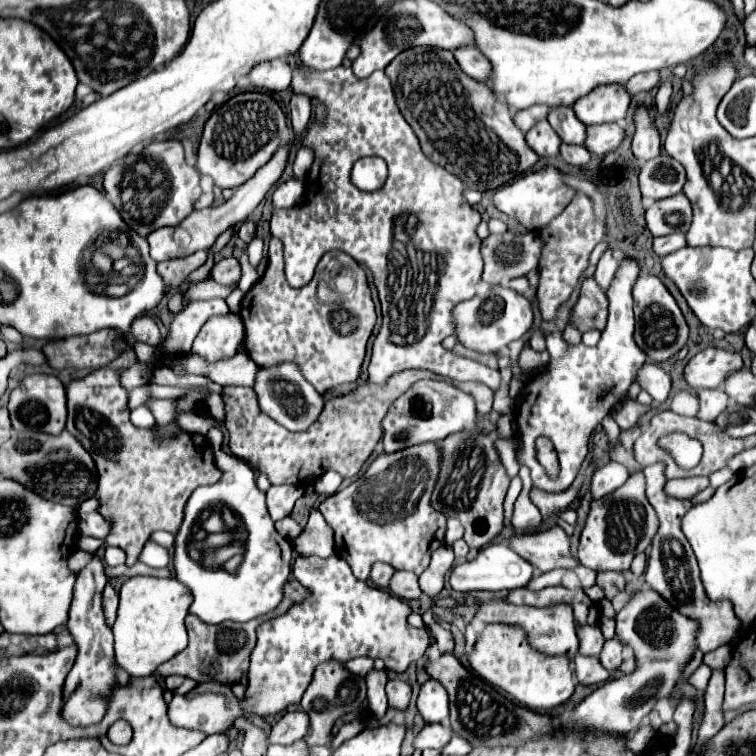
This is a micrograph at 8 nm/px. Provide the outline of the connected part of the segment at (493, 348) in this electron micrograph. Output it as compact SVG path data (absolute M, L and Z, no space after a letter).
M501 284L491 286L485 294L477 294L471 300L457 304L453 316L455 316L455 336L459 344L479 354L497 354L501 348L519 340L533 324L531 302L523 294Z

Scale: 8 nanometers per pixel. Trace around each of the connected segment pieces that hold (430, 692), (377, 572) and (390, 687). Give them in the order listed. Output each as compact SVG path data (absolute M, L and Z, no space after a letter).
M427 680L417 696L417 710L425 722L443 722L449 718L447 692L437 680Z
M377 562L377 564L373 564L369 578L371 578L379 588L387 588L387 584L389 584L389 580L391 580L393 572L395 572L395 570L393 570L389 564Z
M393 678L387 682L385 686L387 692L387 702L391 708L399 708L399 710L407 710L409 706L409 698L411 698L411 686L399 678Z

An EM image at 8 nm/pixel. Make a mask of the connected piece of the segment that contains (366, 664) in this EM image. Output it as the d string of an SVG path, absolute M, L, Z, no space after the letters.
M355 658L355 660L349 660L347 664L343 664L343 668L351 674L365 678L373 670L373 660L371 658Z

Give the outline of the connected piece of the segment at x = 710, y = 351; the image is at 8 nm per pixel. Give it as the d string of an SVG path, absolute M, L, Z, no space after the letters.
M709 346L687 362L685 380L693 390L721 388L729 372L735 372L739 368L743 368L741 354Z

